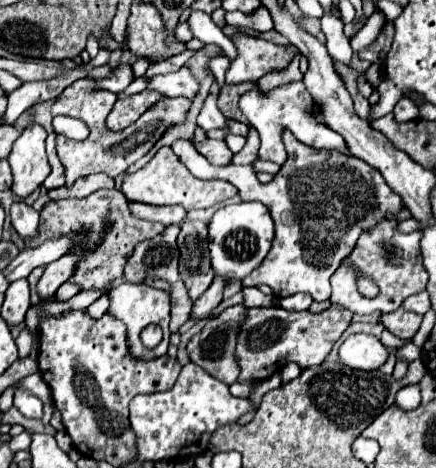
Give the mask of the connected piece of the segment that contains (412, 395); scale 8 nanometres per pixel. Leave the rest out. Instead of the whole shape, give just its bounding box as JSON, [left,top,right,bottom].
[396,384,420,410]

